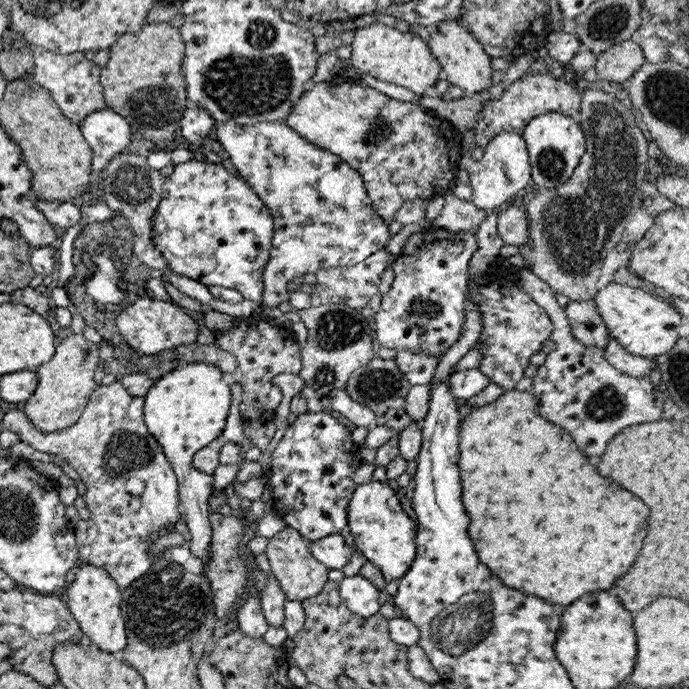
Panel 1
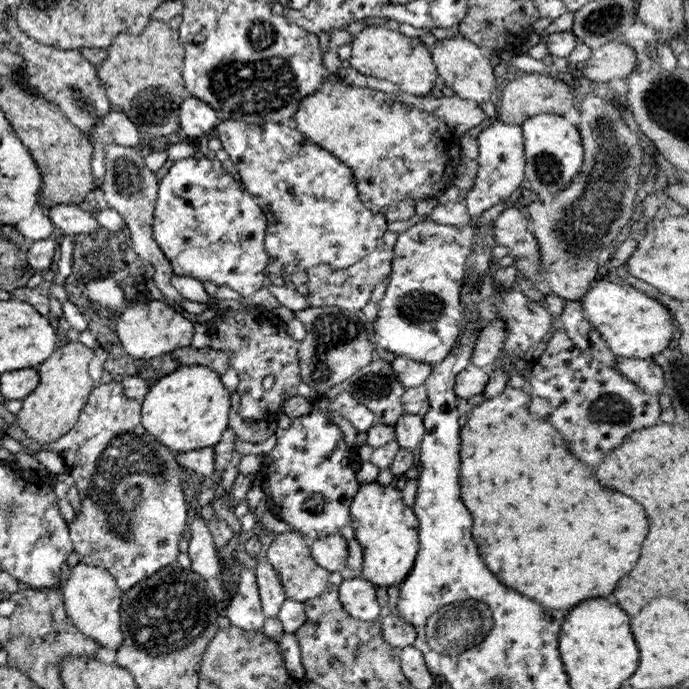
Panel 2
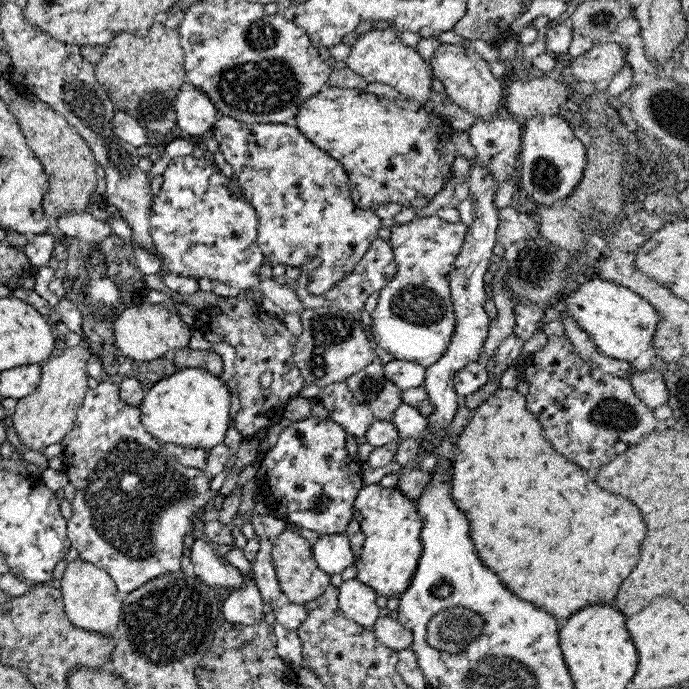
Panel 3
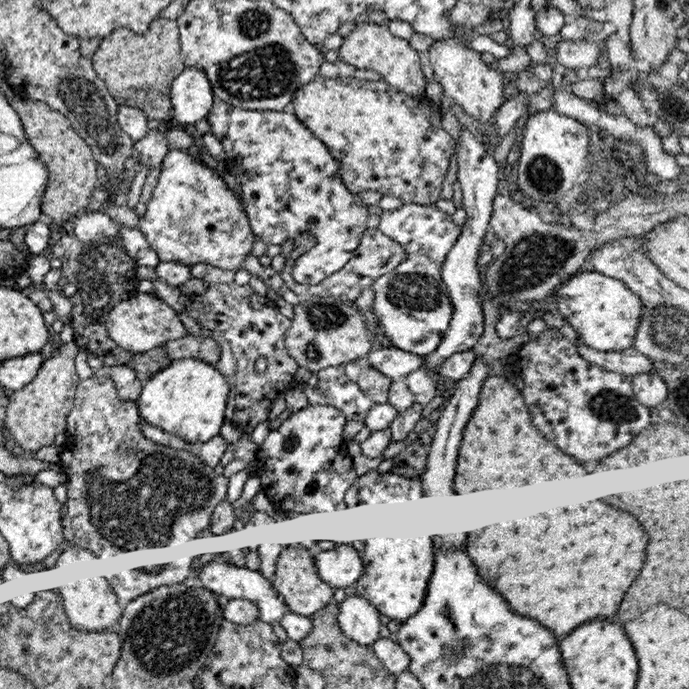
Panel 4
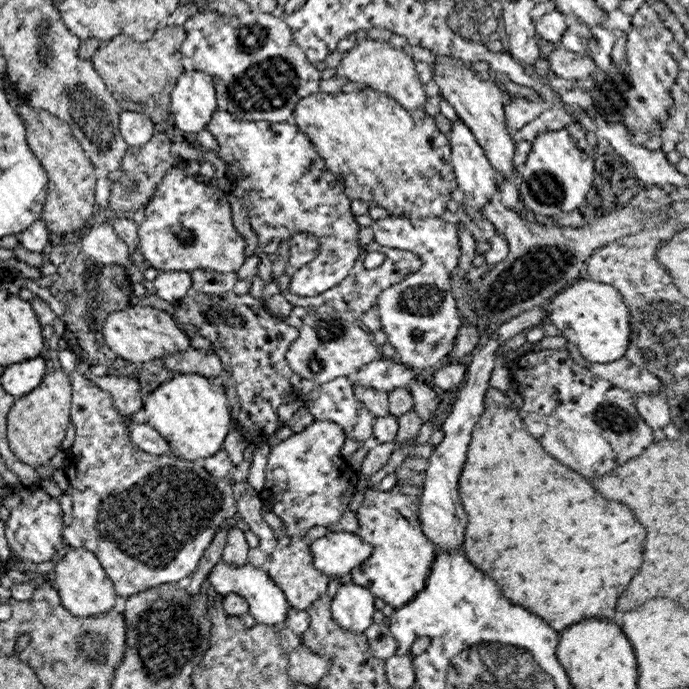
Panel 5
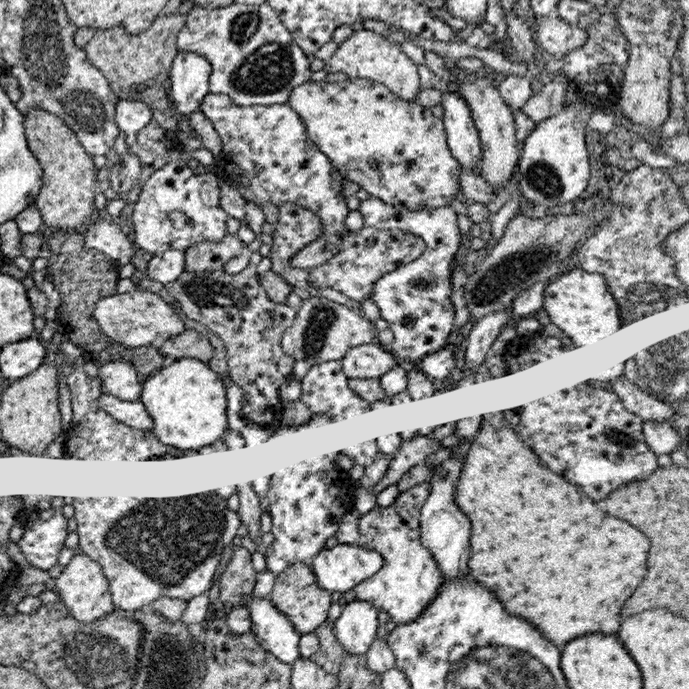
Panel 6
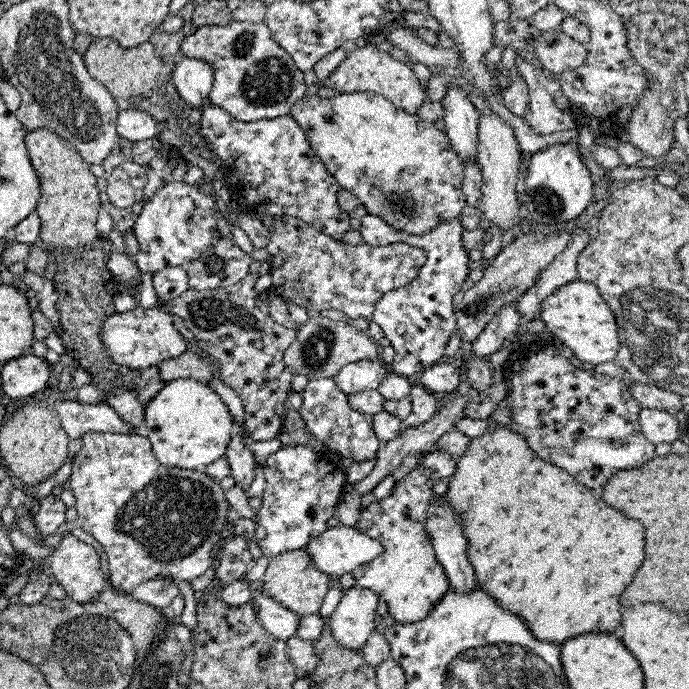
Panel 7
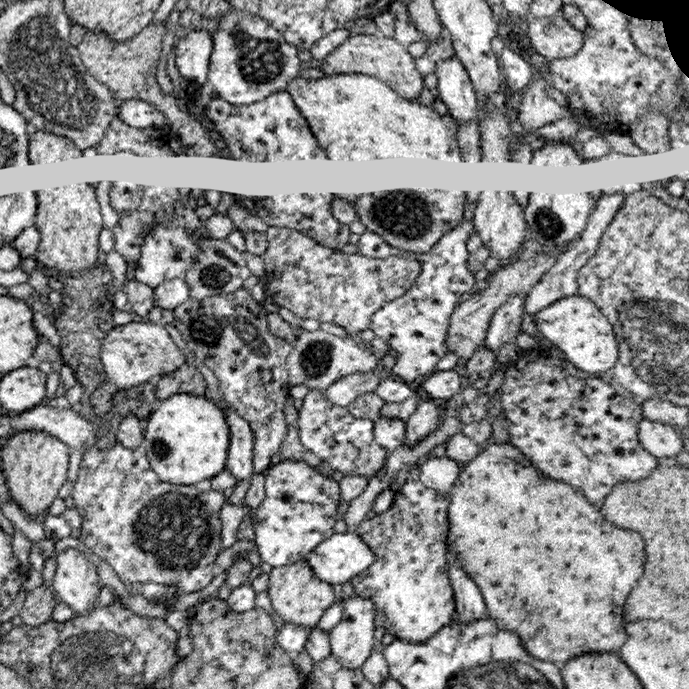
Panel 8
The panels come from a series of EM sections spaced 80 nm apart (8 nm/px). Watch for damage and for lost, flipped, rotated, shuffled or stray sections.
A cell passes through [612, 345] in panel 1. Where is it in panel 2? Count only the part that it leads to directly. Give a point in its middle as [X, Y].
[646, 375]

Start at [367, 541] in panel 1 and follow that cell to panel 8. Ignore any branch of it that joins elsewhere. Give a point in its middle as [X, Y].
[409, 582]

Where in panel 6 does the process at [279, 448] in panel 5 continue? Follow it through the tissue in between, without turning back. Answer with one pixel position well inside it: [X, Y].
[306, 496]

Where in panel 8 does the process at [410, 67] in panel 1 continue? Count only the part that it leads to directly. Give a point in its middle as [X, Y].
[371, 55]

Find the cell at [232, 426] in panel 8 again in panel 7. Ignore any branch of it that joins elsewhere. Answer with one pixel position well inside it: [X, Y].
[241, 461]

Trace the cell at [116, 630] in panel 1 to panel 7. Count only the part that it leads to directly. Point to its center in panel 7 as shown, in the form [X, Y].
[74, 566]

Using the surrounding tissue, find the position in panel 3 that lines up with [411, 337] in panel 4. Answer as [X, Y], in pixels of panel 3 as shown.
[414, 349]

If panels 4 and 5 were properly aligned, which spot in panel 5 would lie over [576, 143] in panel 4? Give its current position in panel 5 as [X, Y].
[579, 154]

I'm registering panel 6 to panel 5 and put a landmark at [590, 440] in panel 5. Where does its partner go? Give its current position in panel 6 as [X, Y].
[594, 457]

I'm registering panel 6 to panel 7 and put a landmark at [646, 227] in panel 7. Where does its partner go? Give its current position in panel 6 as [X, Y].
[643, 215]

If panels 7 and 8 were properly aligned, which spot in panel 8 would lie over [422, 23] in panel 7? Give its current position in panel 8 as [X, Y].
[420, 7]

